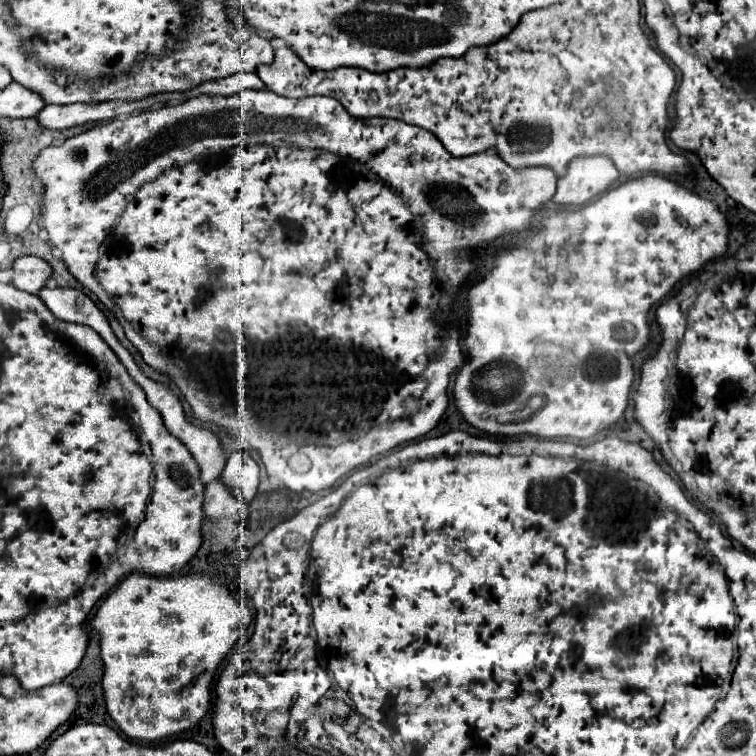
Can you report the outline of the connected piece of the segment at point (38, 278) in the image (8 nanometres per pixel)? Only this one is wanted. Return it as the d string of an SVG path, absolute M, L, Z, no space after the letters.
M21 256L13 262L13 286L29 294L37 294L51 278L51 266L37 256Z

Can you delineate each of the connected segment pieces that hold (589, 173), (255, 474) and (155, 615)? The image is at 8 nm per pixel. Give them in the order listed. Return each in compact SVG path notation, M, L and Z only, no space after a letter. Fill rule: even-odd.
M581 156L569 164L563 178L557 180L553 202L559 206L585 204L605 192L619 178L617 168L605 156Z
M239 450L225 464L221 480L241 502L251 502L259 486L259 466L247 450Z
M129 574L113 594L107 596L107 600L99 606L91 626L99 632L101 636L101 658L105 662L105 674L103 674L103 690L105 690L105 700L107 700L107 710L111 718L117 722L117 726L133 740L139 742L159 742L167 740L183 730L193 728L207 712L209 708L209 684L213 680L213 674L221 660L229 654L229 650L237 644L241 638L241 628L247 628L253 621L254 612L248 605L246 598L233 596L221 582L209 578L209 576L183 576L183 578L155 578L155 576L145 576L145 574Z

